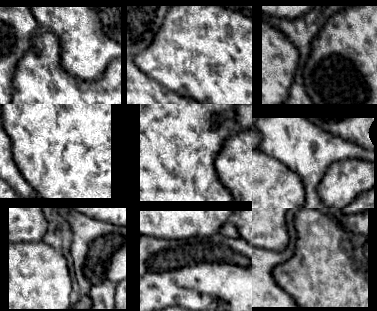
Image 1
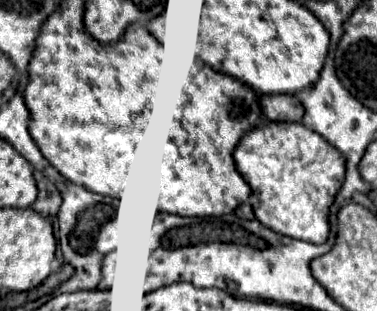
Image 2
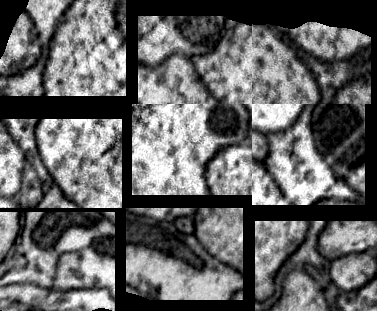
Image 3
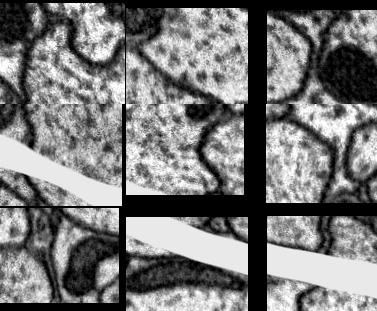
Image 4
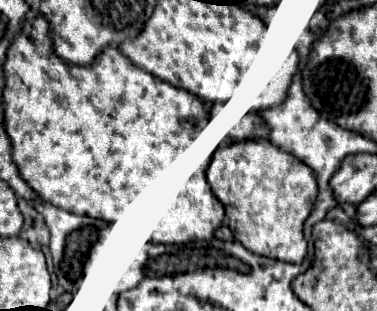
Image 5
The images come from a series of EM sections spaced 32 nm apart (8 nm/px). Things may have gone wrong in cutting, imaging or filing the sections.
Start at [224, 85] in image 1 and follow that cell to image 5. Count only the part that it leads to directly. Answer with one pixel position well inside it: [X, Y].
[218, 52]

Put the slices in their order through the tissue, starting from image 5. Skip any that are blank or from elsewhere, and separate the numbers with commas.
5, 1, 2, 4, 3

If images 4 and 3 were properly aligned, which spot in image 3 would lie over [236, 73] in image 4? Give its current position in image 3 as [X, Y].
[256, 103]

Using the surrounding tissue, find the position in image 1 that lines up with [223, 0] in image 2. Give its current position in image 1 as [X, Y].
[182, 23]

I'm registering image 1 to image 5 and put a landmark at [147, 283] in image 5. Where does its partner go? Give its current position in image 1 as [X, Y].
[147, 278]

